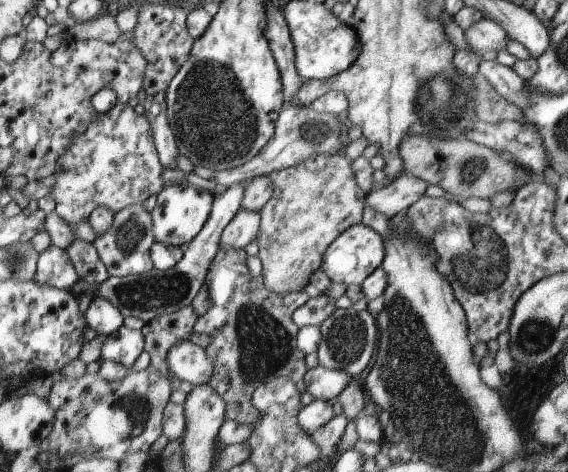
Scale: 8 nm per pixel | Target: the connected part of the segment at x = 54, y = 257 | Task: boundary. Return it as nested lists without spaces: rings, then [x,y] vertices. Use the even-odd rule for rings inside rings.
[[[51,245],[48,246],[48,250],[39,253],[31,281],[42,286],[70,291],[80,278],[76,276],[65,250]]]

